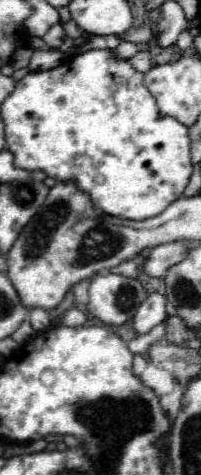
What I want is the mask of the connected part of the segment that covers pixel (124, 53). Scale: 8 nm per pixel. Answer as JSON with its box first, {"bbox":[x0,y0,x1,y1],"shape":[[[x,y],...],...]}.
{"bbox":[116,41,138,59],"shape":[[[122,41],[116,49],[116,55],[122,57],[122,59],[132,59],[136,53],[138,53],[138,45],[130,43],[130,41]]]}

